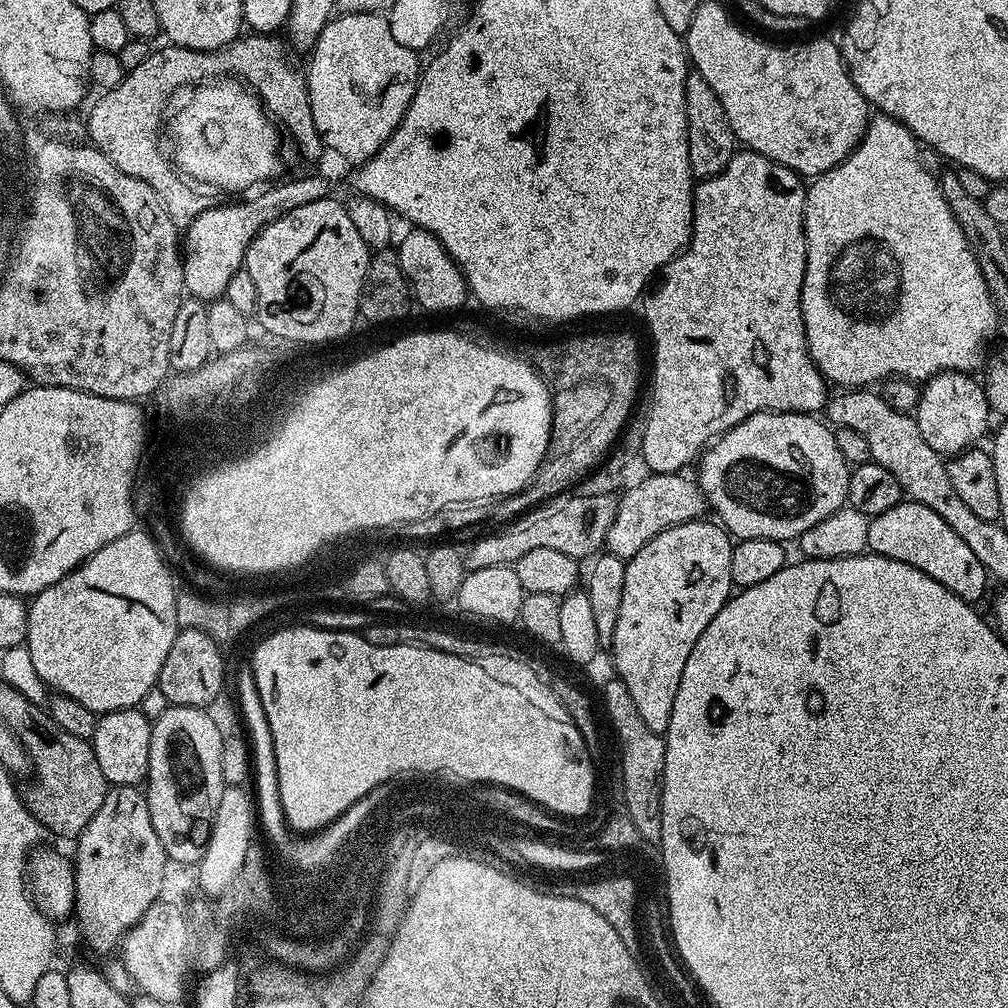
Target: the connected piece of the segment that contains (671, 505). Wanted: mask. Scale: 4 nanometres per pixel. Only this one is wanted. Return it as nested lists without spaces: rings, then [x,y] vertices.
[[[657,472],[645,475],[645,477],[645,480],[638,481],[624,497],[622,495],[619,497],[616,520],[608,531],[607,551],[613,552],[625,562],[634,554],[638,554],[638,550],[642,550],[642,546],[646,546],[646,542],[650,542],[650,538],[662,534],[662,530],[666,530],[670,526],[678,526],[682,522],[701,519],[706,512],[704,492],[695,479],[687,480],[680,472]]]

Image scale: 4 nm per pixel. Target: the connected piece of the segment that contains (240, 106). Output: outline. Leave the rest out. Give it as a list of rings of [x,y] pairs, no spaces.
[[[216,78],[211,82],[201,83],[195,91],[196,90],[197,92],[189,98],[188,105],[186,105],[185,108],[172,120],[172,152],[170,151],[170,159],[173,165],[175,165],[175,167],[179,169],[189,181],[195,182],[197,185],[209,184],[210,187],[221,188],[224,192],[240,192],[243,188],[252,188],[255,184],[262,183],[263,180],[269,179],[268,181],[271,181],[273,178],[276,178],[271,178],[271,176],[276,176],[280,172],[281,129],[278,127],[277,121],[270,115],[268,109],[260,103],[260,97],[257,96],[247,84],[235,78]]]

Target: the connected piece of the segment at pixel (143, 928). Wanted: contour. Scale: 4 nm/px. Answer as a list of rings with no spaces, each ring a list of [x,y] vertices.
[[[175,903],[153,904],[152,909],[124,933],[118,945],[118,956],[124,960],[126,970],[132,975],[133,985],[140,988],[143,995],[166,1006],[178,1003],[184,996],[190,958],[185,953],[184,920]]]

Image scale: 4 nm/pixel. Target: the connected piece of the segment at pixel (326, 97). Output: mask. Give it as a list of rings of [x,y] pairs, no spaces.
[[[345,12],[333,15],[318,34],[312,47],[306,68],[310,114],[314,114],[314,126],[325,149],[337,152],[352,166],[359,166],[369,160],[394,134],[402,122],[406,110],[420,83],[422,60],[413,49],[402,46],[397,33],[388,25],[389,17],[379,12]]]

